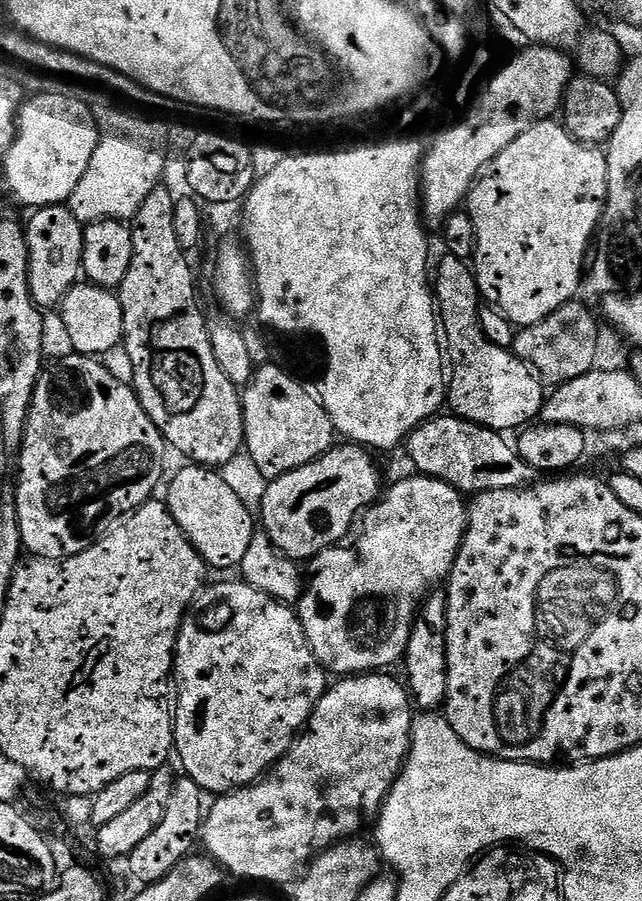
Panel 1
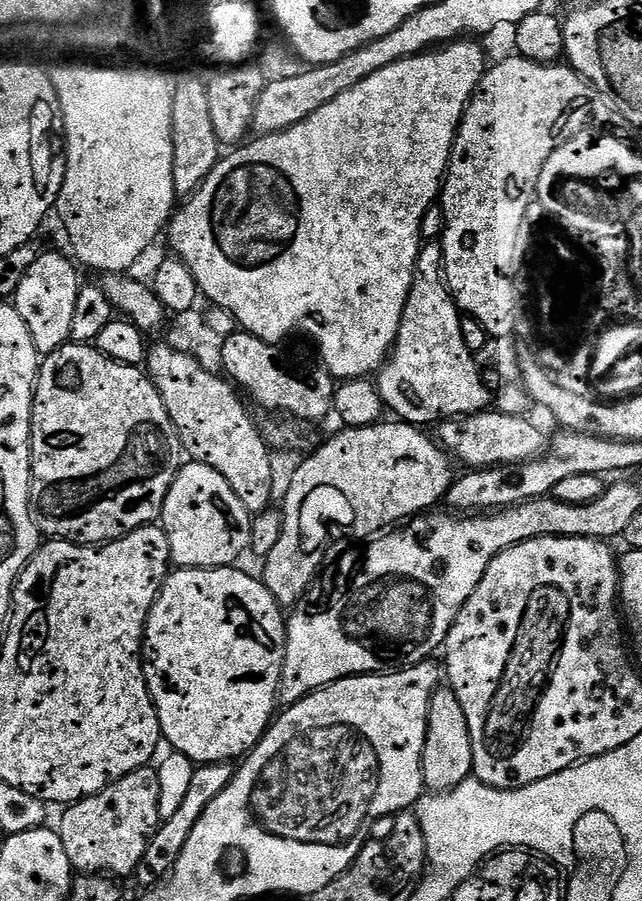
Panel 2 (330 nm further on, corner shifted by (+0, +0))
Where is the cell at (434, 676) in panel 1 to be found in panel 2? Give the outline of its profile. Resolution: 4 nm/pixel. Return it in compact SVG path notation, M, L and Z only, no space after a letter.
M447 686L436 689L428 711L426 726L426 742L422 754L422 778L424 787L429 793L449 792L473 775L474 750L470 738L470 726L466 722L466 714L462 714L462 702Z

